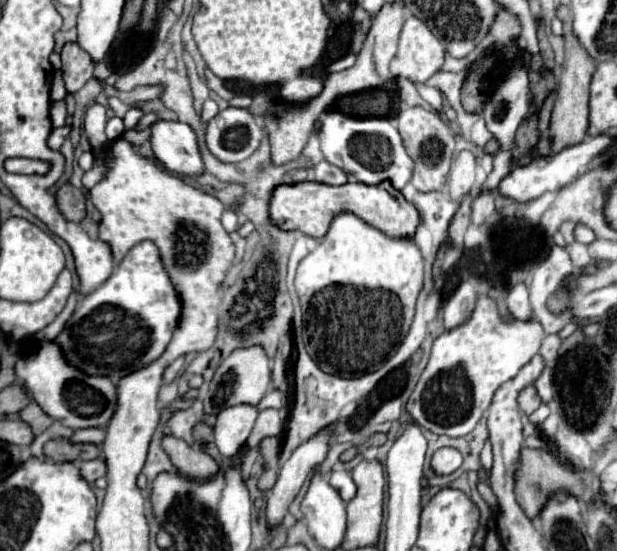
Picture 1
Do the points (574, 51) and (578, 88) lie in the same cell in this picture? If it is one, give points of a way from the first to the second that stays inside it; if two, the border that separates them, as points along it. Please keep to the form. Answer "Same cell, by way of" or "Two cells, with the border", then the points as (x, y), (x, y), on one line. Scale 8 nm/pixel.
Same cell, by way of (579, 82)

